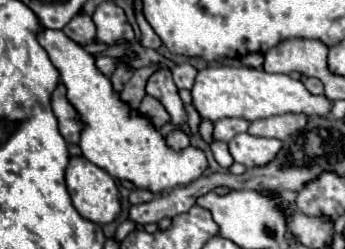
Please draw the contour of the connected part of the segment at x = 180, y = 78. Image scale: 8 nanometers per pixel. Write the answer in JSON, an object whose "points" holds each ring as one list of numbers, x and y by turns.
{"points":[[180,63,172,69,172,79,174,79,176,87,190,89,194,83,194,77,196,77,196,69,190,63]]}

